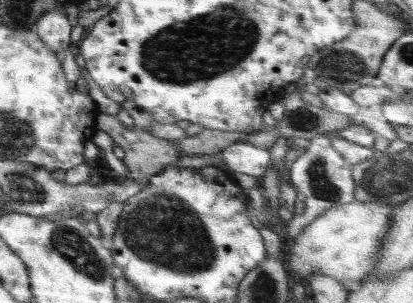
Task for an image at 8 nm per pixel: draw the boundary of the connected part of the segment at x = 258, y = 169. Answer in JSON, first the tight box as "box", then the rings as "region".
{"box":[217,142,270,179],"region":[[[236,142],[217,153],[222,167],[232,173],[240,172],[260,179],[270,167],[270,149],[260,149],[250,143]]]}

